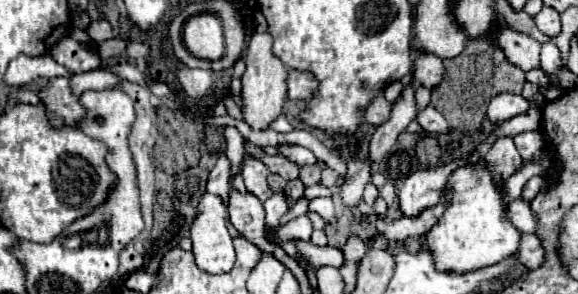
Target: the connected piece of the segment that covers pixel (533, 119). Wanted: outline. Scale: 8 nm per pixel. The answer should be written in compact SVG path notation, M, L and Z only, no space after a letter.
M530 102L530 108L524 114L502 122L498 130L490 138L486 138L486 142L494 144L498 136L516 136L520 132L536 132L540 130L540 120L542 120L542 108L536 102Z

